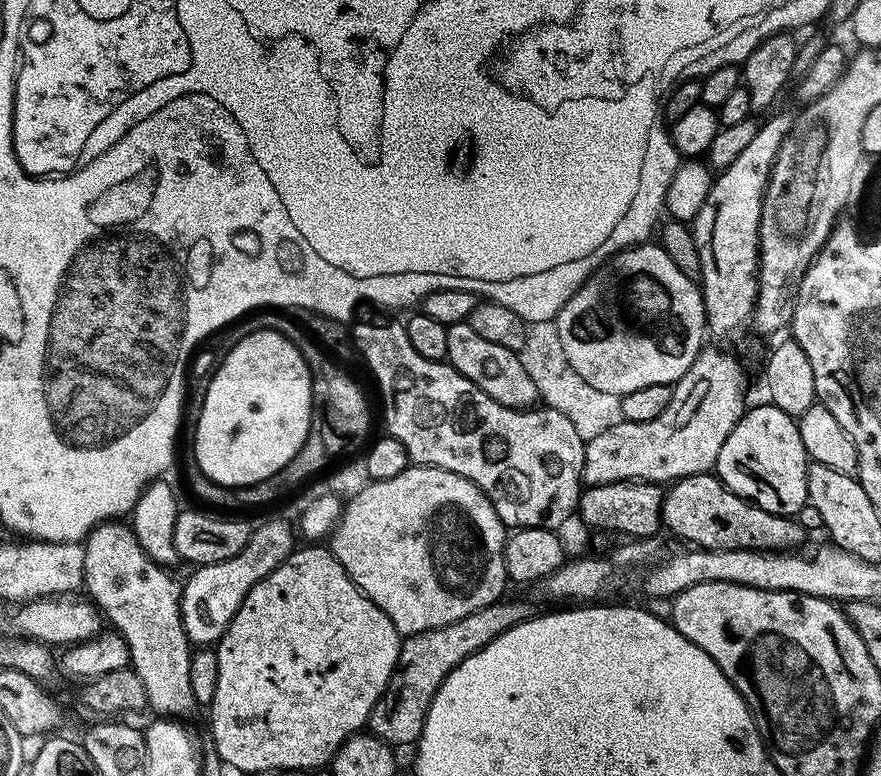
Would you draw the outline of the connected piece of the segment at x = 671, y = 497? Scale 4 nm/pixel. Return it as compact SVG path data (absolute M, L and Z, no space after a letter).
M706 472L675 481L665 491L660 519L663 527L669 528L678 539L689 540L689 545L710 550L779 552L799 549L806 540L799 519L762 510L757 504L731 492L719 476Z

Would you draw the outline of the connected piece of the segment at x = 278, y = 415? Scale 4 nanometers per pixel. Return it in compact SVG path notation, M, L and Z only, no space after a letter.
M253 330L248 339L241 340L217 367L214 379L208 384L208 394L199 408L200 429L196 432L199 471L209 476L215 484L257 484L279 468L284 468L286 462L300 451L309 435L308 427L312 420L314 424L312 373L306 370L304 359L298 355L296 345L281 338L277 332Z

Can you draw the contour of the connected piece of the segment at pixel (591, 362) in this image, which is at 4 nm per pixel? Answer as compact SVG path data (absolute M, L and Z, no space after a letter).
M656 242L626 248L604 261L562 306L555 324L566 359L579 377L595 389L618 397L642 390L642 386L675 385L706 344L704 297L698 284L686 278Z

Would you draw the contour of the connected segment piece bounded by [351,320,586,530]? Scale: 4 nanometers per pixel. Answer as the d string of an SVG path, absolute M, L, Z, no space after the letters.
M388 320L385 324L360 324L357 328L351 329L354 348L357 353L364 355L364 360L368 363L368 368L372 371L372 376L376 379L376 384L380 387L380 396L384 399L384 424L387 435L393 436L398 442L402 442L402 446L406 446L406 454L409 461L413 465L423 466L425 468L441 468L447 472L458 474L462 478L466 478L470 482L474 482L474 486L478 486L486 494L486 498L494 506L494 510L498 514L500 521L509 529L518 528L551 528L560 530L560 527L567 522L571 516L579 509L580 493L582 491L582 477L584 475L584 445L585 440L578 436L574 425L557 409L547 406L533 406L530 408L507 408L503 404L496 402L490 398L489 394L484 394L470 380L463 377L462 374L456 372L454 366L443 360L431 360L430 358L422 358L422 354L418 354L418 350L414 350L414 346L410 346L410 334L406 334L404 324Z

